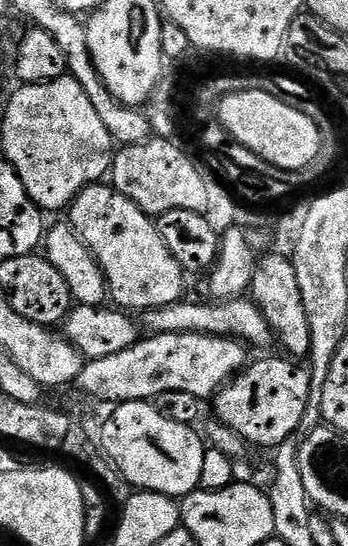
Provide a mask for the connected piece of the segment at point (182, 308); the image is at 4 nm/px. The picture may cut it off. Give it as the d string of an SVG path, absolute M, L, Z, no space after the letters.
M246 298L227 299L208 304L192 304L187 300L179 300L172 305L166 305L157 310L148 310L143 313L143 327L150 328L151 333L178 333L197 332L216 336L231 337L239 339L243 343L254 346L264 345L270 338L272 332L266 325L257 305Z

